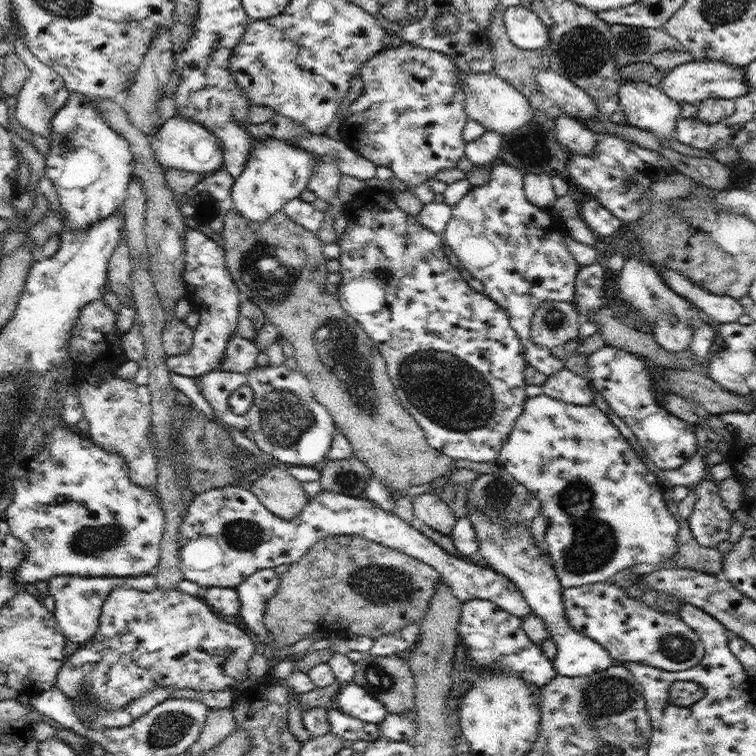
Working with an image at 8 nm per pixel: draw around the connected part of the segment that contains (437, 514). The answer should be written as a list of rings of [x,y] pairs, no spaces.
[[[424,493],[412,499],[416,518],[440,534],[451,534],[458,518],[454,516],[453,510],[446,502],[432,493]]]

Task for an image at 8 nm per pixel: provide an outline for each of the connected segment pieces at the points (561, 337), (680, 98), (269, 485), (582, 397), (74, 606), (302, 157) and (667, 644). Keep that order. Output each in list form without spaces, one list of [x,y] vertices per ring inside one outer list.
[[[544,300],[532,315],[531,337],[534,343],[552,350],[579,338],[581,322],[573,303]]]
[[[710,60],[696,61],[679,64],[664,74],[660,89],[672,100],[684,103],[698,104],[706,99],[735,99],[750,92],[750,85],[746,81],[744,67],[728,64],[724,61]]]
[[[272,467],[255,480],[250,490],[272,514],[292,520],[307,506],[308,498],[302,482],[294,478],[288,467]]]
[[[562,368],[542,384],[542,392],[550,398],[580,406],[594,405],[594,388],[589,377],[580,376],[570,368]]]
[[[60,574],[50,577],[48,581],[49,594],[55,598],[55,619],[58,621],[59,628],[62,629],[66,640],[84,644],[85,641],[92,639],[98,632],[100,626],[100,614],[104,600],[110,596],[112,590],[128,585],[150,592],[157,588],[157,580],[154,574],[140,576],[139,578],[130,577],[128,579],[107,576],[78,576],[73,574]]]
[[[252,136],[252,149],[246,161],[246,167],[240,176],[235,177],[231,188],[232,204],[240,215],[253,222],[263,222],[268,217],[283,210],[284,204],[293,198],[300,197],[308,189],[310,174],[316,166],[316,153],[273,137],[256,138]]]
[[[611,578],[563,589],[562,598],[570,626],[606,648],[617,664],[638,662],[668,672],[680,672],[696,666],[704,657],[698,633],[682,620],[678,611],[658,610],[642,598],[630,598],[626,589]]]

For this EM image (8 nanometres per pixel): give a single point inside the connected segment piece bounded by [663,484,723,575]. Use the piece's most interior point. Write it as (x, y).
(690, 554)

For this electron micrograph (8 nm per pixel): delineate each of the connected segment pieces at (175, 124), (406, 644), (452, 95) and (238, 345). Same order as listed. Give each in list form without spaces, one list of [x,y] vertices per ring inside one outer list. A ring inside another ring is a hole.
[[[178,113],[168,117],[162,127],[158,128],[155,138],[150,138],[152,151],[154,157],[160,161],[160,165],[164,167],[164,172],[168,172],[168,169],[184,169],[207,176],[223,167],[220,139],[208,127],[204,127],[200,121],[192,117],[188,119]]]
[[[416,622],[416,624],[412,623],[400,628],[400,632],[394,632],[390,635],[383,634],[374,641],[370,650],[366,650],[366,652],[352,650],[346,655],[353,662],[372,654],[376,656],[406,655],[407,651],[414,647],[420,638],[419,624],[419,622]]]
[[[402,42],[400,46],[392,46],[392,48],[384,48],[382,52],[378,52],[376,56],[372,56],[370,60],[366,60],[360,68],[360,76],[363,82],[363,91],[361,95],[352,102],[348,108],[348,116],[342,120],[340,130],[340,140],[344,141],[350,148],[358,151],[364,158],[374,162],[376,166],[387,166],[392,170],[394,176],[400,180],[401,189],[404,190],[403,184],[410,191],[414,191],[416,186],[426,182],[430,177],[434,177],[436,172],[446,169],[454,168],[462,156],[465,156],[466,141],[462,137],[462,130],[469,119],[464,105],[466,105],[466,96],[460,90],[460,68],[454,64],[454,60],[442,52],[430,51],[428,48],[422,48],[414,42]]]
[[[234,334],[226,343],[226,351],[223,353],[219,370],[245,374],[257,366],[258,353],[255,341],[243,338],[240,334]]]

